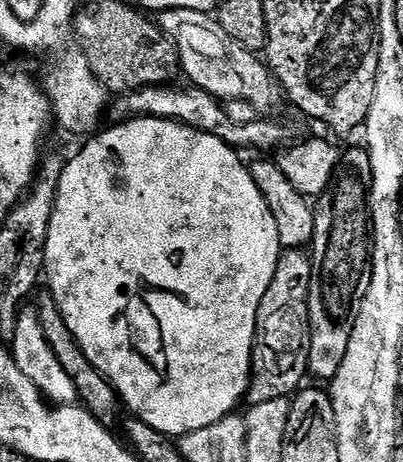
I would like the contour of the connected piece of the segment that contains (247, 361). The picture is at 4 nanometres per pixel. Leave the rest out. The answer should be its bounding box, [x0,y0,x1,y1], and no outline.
[43,116,281,438]

